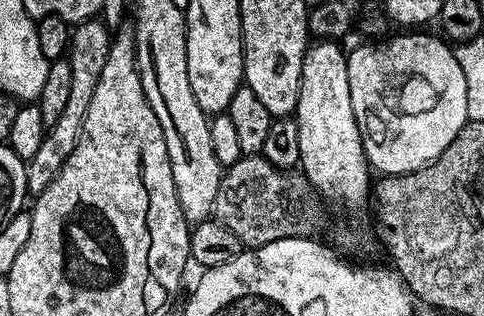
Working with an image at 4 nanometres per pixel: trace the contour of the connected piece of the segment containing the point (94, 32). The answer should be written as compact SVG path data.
M98 17L87 19L85 23L77 24L70 32L68 58L72 65L72 90L60 121L56 121L56 125L47 130L44 141L40 141L40 150L36 157L32 157L26 163L26 190L31 196L37 197L44 189L48 189L48 185L52 185L52 181L68 161L79 133L82 132L82 122L88 113L92 93L96 93L96 81L100 81L104 61L108 61L108 49L112 38L112 31L109 31L100 20Z

